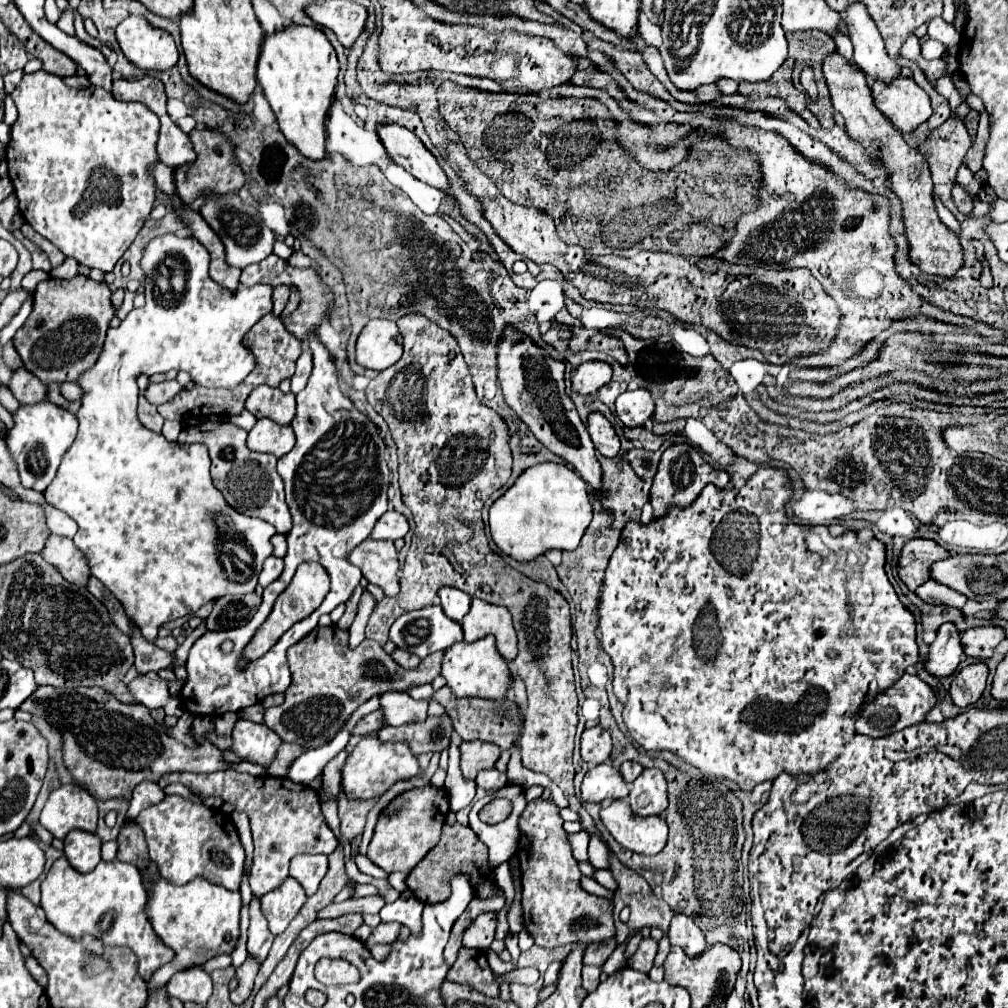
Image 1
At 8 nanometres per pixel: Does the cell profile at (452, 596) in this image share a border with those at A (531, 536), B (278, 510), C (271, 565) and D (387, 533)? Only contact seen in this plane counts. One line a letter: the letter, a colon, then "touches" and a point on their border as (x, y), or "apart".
A: apart
B: apart
C: apart
D: apart

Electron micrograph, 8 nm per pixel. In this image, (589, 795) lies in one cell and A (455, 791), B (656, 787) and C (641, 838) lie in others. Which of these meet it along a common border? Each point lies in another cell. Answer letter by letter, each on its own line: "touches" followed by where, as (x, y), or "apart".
A: apart
B: touches (629, 790)
C: touches (614, 799)

